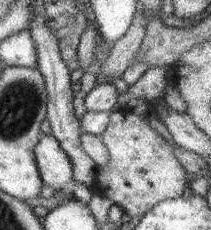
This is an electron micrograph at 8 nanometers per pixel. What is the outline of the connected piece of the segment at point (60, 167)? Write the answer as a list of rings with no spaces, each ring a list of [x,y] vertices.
[[[41,133],[33,153],[42,184],[58,190],[72,180],[69,156],[51,135]]]

